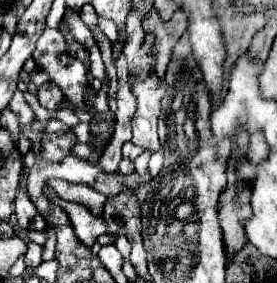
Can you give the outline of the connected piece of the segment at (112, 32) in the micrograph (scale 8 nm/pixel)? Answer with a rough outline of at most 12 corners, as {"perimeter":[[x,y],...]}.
{"perimeter":[[100,17],[98,27],[114,43],[118,43],[118,27],[114,21]]}

